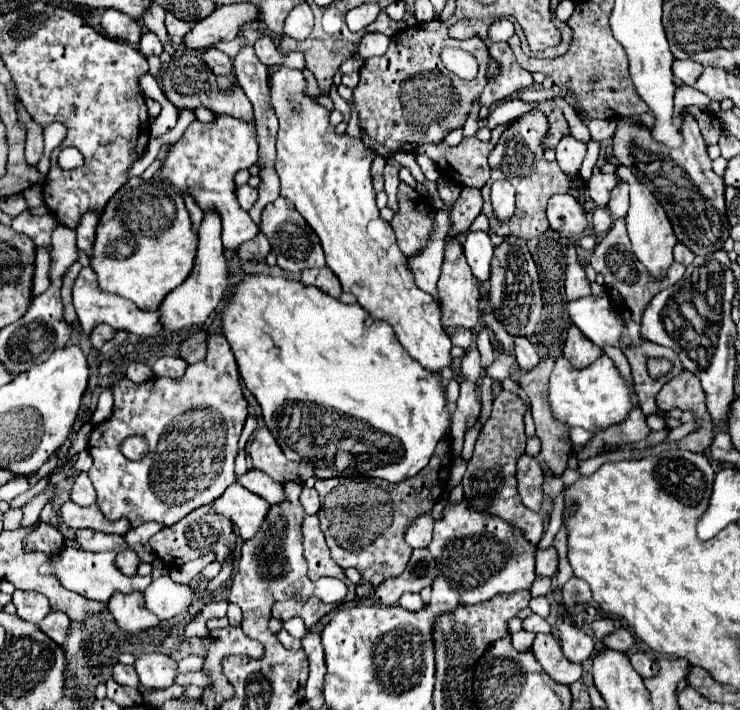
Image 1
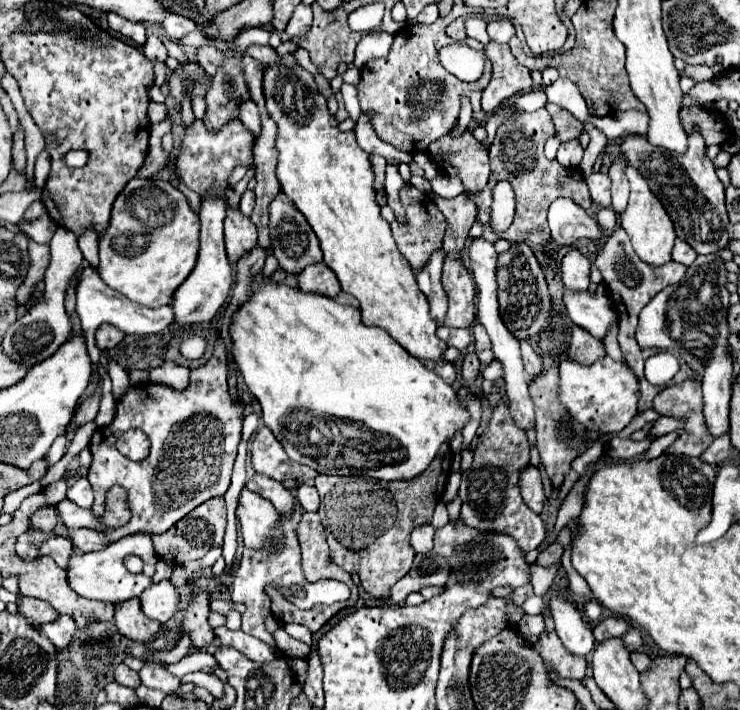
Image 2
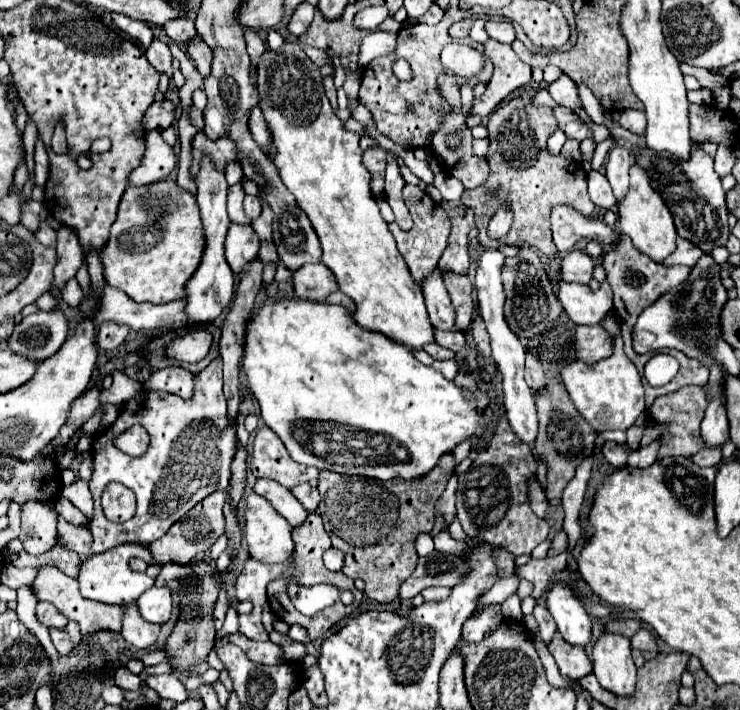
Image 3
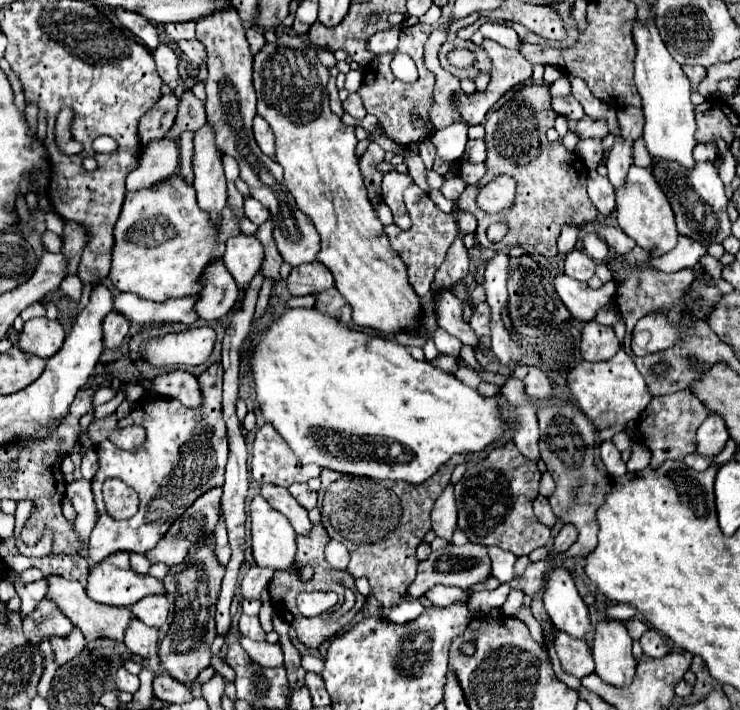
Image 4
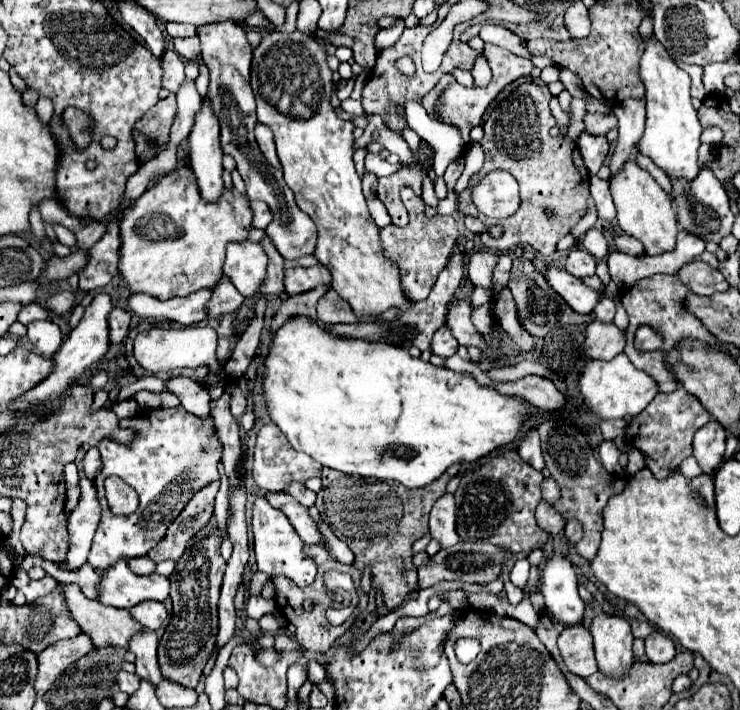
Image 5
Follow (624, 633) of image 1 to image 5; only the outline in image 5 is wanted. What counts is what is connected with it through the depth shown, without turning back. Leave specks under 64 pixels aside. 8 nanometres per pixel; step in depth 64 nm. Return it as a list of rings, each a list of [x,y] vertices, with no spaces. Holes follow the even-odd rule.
[[[652,632],[646,638],[646,656],[650,662],[654,664],[666,664],[676,656],[676,644],[672,642],[672,638],[668,638],[662,632]]]

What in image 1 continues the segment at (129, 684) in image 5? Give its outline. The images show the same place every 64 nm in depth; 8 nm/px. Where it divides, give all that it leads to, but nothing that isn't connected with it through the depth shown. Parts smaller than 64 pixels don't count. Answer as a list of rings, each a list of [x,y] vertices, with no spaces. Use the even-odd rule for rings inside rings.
[[[116,664],[116,666],[114,666],[114,680],[116,680],[118,684],[134,686],[134,688],[140,684],[136,670],[134,670],[132,666],[124,666],[124,664]]]

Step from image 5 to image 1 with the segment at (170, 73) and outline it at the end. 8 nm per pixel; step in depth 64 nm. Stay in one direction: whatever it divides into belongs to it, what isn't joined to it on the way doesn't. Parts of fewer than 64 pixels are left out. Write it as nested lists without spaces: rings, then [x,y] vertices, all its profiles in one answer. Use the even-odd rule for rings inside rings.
[[[146,32],[142,36],[142,40],[140,40],[140,52],[144,56],[160,56],[164,52],[164,48],[162,48],[162,44],[160,44],[160,40],[158,40],[158,36],[154,32]]]

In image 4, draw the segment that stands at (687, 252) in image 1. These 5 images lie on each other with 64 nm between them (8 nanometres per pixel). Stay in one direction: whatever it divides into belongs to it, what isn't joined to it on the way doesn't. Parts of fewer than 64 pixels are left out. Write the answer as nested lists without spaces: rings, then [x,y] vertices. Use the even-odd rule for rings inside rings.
[[[678,236],[676,248],[666,252],[660,258],[652,258],[648,266],[660,272],[678,272],[682,268],[694,268],[704,254],[706,254],[706,248],[702,244],[698,244],[688,236]]]

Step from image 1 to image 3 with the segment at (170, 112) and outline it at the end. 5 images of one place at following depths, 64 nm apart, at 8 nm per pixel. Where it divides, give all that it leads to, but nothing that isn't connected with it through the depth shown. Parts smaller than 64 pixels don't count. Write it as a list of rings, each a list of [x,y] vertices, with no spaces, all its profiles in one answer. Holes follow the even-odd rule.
[[[160,132],[146,134],[146,152],[142,164],[130,174],[130,186],[146,186],[152,182],[160,182],[172,174],[176,168],[176,154],[174,148],[168,146]]]

